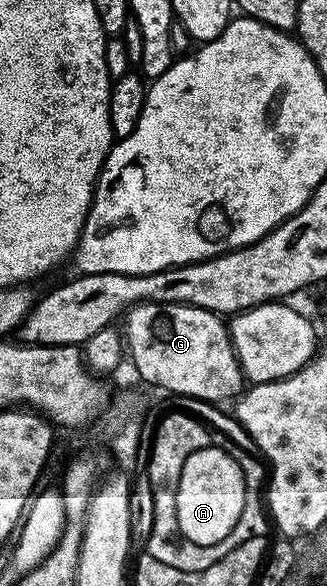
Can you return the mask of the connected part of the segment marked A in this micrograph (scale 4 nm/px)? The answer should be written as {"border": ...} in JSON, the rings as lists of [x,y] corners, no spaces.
{"border":[[[211,444],[199,452],[191,452],[191,456],[187,456],[187,464],[183,464],[183,476],[179,476],[177,489],[177,519],[183,536],[197,546],[214,546],[225,540],[235,528],[239,516],[244,513],[245,477],[228,449]]]}

